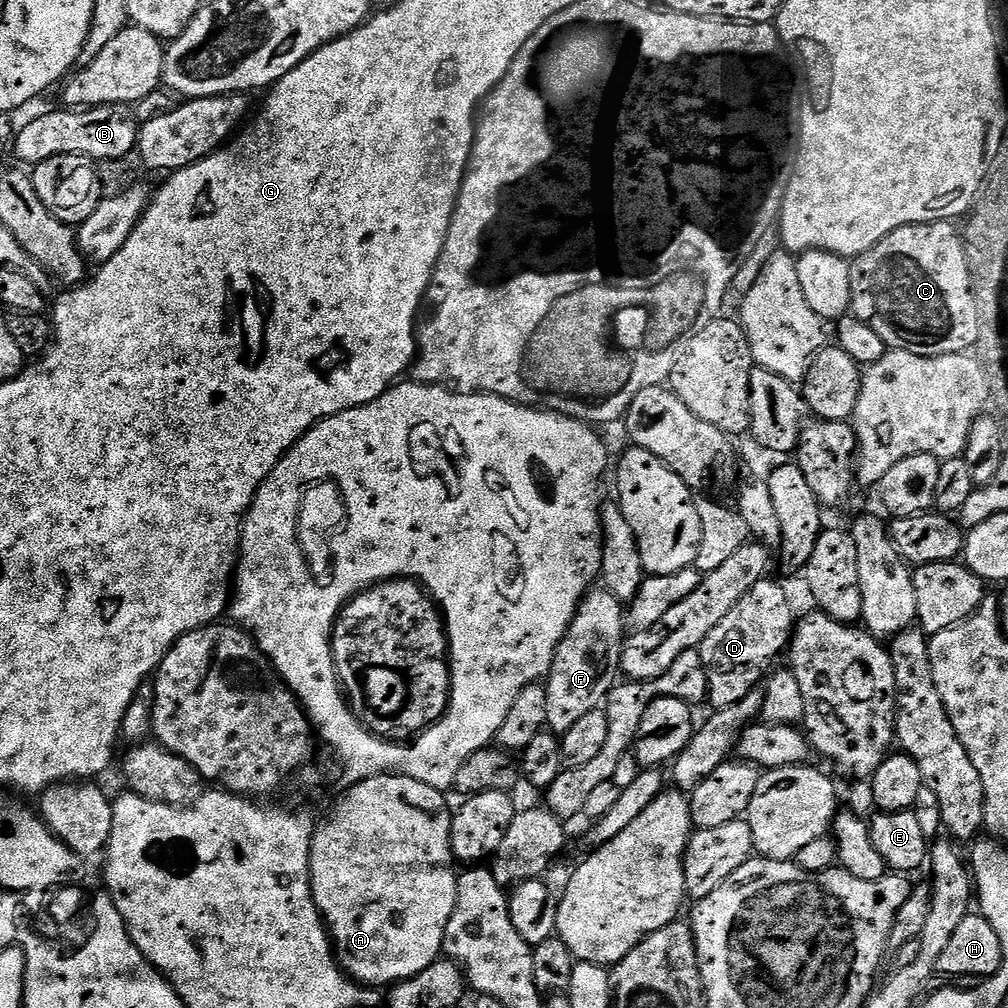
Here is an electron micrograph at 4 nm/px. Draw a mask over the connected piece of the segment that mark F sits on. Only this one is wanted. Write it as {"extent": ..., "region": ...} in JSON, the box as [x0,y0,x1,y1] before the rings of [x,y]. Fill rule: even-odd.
{"extent":[546,587,626,734],"region":[[[593,587],[580,601],[575,618],[570,622],[546,679],[546,728],[563,734],[573,729],[589,710],[601,707],[610,690],[616,687],[620,671],[620,651],[626,643],[626,608],[610,590]]]}

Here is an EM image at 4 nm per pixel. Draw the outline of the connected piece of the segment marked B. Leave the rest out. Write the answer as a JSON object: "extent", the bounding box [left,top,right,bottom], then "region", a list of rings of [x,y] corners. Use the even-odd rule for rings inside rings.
{"extent":[14,104,138,166],"region":[[[111,104],[97,108],[79,110],[59,110],[44,112],[33,118],[29,124],[19,125],[14,136],[14,156],[24,166],[35,166],[55,156],[74,154],[85,156],[93,162],[100,160],[120,160],[137,151],[138,123],[136,113],[129,105]]]}

